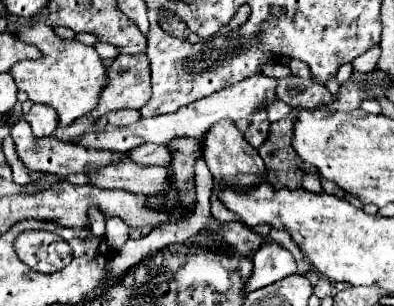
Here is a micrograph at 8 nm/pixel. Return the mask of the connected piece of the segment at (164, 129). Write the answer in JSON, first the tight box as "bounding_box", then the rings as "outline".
{"bounding_box":[80,75,278,151],"outline":[[[254,75],[248,77],[236,85],[230,85],[226,89],[220,89],[216,93],[212,93],[208,99],[198,99],[196,103],[190,103],[188,107],[182,107],[180,111],[172,113],[172,115],[160,115],[160,117],[152,117],[152,119],[140,119],[136,123],[132,123],[132,127],[90,127],[88,135],[84,135],[84,139],[80,139],[82,147],[90,147],[90,149],[110,149],[110,151],[132,151],[144,143],[170,143],[172,139],[178,137],[188,137],[188,139],[202,139],[204,133],[208,131],[208,127],[220,119],[246,119],[250,117],[254,111],[258,111],[260,107],[268,107],[274,101],[278,101],[276,97],[276,85],[278,79],[276,77],[268,77],[268,75]]]}

